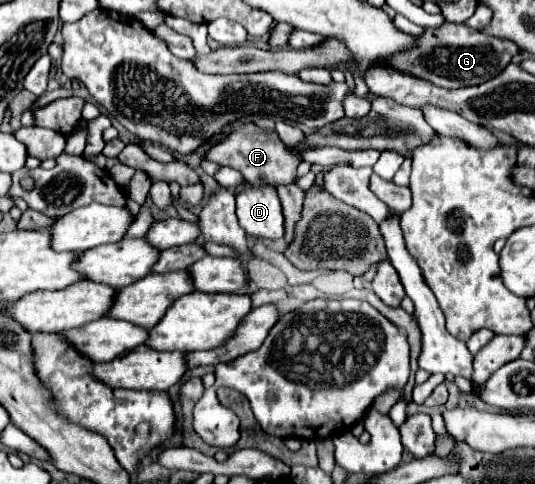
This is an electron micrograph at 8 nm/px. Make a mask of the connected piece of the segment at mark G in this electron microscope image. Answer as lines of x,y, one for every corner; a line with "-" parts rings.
445,22
439,28
427,28
425,34
419,36
419,48
413,48
411,52
401,52
387,62
403,72
411,72
413,76
429,80
441,88
453,90
483,84
495,78
511,62
515,52
519,52
519,46
511,40
487,36
463,24

